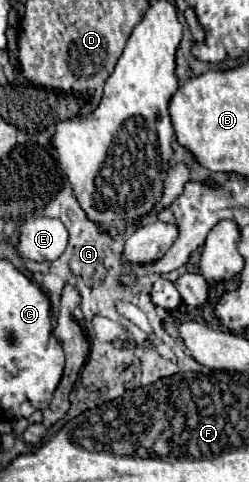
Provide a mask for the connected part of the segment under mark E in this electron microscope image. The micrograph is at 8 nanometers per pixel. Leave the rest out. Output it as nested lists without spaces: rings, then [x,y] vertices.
[[[32,217],[22,225],[18,251],[32,261],[54,261],[68,245],[68,231],[60,219]]]

